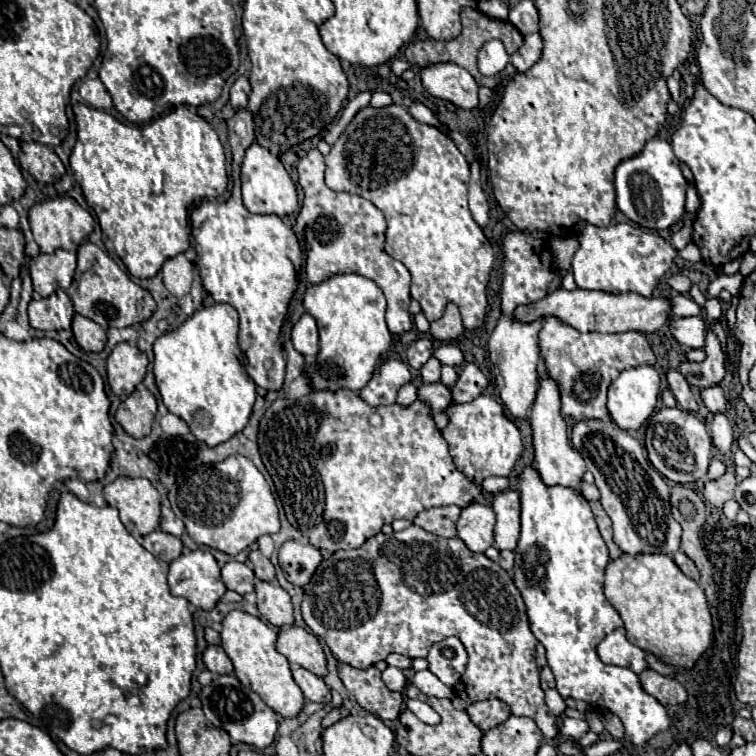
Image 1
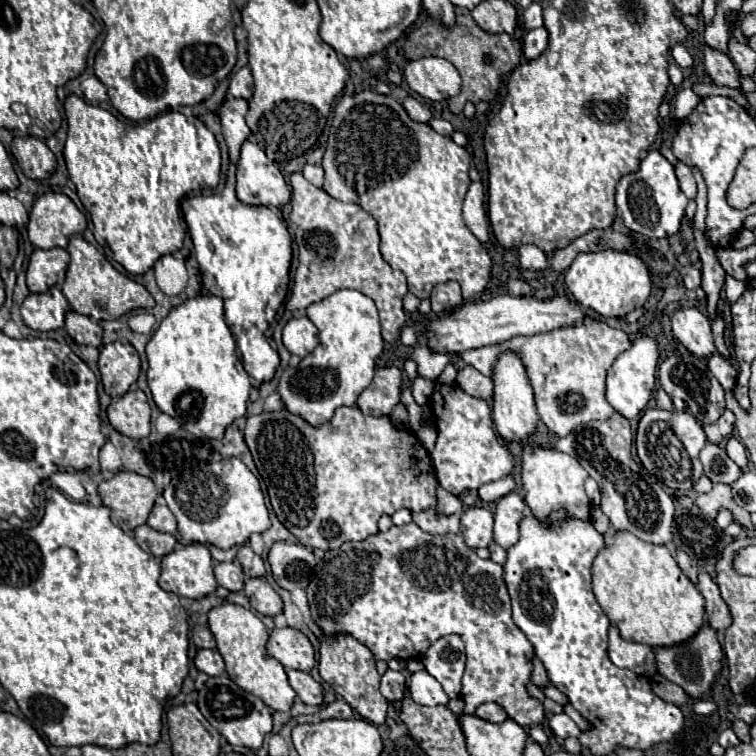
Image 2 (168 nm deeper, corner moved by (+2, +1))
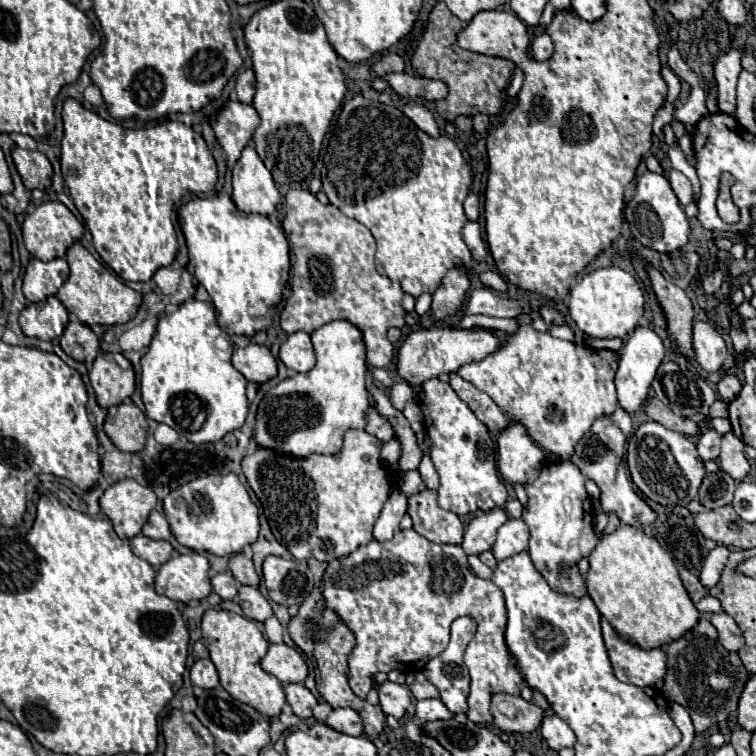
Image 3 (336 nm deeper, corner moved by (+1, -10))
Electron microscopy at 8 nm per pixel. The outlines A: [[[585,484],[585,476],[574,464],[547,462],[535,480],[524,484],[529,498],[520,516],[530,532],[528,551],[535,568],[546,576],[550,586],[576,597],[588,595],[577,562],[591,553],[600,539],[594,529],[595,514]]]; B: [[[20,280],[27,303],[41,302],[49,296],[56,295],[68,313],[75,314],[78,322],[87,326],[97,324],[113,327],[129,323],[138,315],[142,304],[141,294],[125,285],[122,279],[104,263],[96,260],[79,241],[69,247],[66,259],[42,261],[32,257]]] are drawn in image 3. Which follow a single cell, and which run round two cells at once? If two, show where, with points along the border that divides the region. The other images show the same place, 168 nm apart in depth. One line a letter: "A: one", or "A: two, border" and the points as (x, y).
A: one
B: two, border (66, 259), (69, 273), (56, 291), (56, 295)

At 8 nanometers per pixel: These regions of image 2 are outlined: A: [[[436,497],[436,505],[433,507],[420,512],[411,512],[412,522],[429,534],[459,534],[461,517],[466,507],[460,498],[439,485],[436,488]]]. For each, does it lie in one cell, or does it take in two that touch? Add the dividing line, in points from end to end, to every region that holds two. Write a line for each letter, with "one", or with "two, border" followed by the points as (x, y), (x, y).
A: one

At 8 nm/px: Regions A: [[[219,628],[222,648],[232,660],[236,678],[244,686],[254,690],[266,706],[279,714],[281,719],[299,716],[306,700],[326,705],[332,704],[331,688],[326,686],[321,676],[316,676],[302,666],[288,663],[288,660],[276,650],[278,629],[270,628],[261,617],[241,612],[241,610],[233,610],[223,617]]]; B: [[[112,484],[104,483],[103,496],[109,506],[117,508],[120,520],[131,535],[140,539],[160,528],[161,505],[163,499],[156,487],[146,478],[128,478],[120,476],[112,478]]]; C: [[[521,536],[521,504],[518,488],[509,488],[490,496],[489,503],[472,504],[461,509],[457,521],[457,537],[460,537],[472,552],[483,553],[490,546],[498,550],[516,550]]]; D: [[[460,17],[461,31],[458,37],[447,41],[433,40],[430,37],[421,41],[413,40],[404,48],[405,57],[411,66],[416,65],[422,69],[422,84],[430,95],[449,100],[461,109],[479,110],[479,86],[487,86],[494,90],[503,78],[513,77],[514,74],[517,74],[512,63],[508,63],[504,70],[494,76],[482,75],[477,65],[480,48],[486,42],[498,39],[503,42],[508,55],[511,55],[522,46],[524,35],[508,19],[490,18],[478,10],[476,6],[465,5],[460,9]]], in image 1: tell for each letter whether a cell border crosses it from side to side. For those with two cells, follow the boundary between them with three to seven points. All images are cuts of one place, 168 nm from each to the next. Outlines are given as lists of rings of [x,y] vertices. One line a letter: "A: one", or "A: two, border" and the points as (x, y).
A: two, border (291, 665), (292, 679), (306, 699)
B: one
C: two, border (489, 502), (494, 512), (495, 520), (492, 529), (493, 545)
D: two, border (422, 69), (427, 65), (441, 61), (451, 61), (461, 65), (479, 85)

